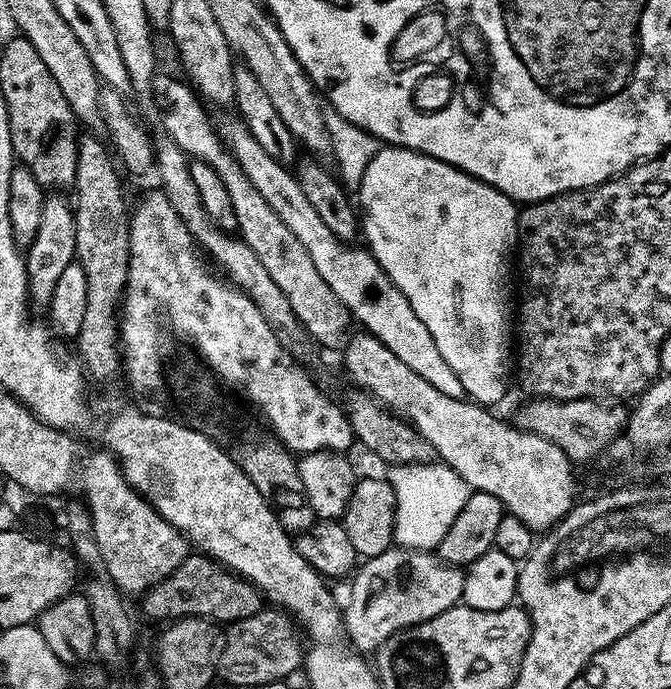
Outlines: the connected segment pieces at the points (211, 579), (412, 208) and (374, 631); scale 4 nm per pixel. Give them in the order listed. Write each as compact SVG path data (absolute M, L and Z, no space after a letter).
M189 554L161 584L143 593L142 600L144 612L152 620L171 622L181 616L204 616L224 626L252 617L264 606L263 596L248 580L203 554Z
M395 146L381 147L379 152L374 154L374 162L370 162L370 166L366 166L366 174L362 178L358 189L360 195L360 204L358 200L358 208L362 213L362 236L365 236L366 247L371 252L372 257L386 270L386 274L394 282L394 286L398 286L398 290L402 290L402 294L410 302L410 306L414 310L416 317L422 322L422 326L426 326L426 330L430 330L430 338L434 338L434 346L438 346L438 354L442 354L442 358L446 358L446 366L450 366L450 370L454 370L454 374L458 374L458 382L462 382L464 387L464 396L467 399L485 406L496 406L500 399L504 396L504 391L508 388L508 368L510 372L510 365L514 360L514 312L508 309L508 295L514 292L514 253L518 248L518 241L520 239L520 225L518 223L518 204L517 201L512 200L506 194L502 194L494 186L490 186L486 182L482 182L478 178L474 178L468 172L462 171L460 168L455 168L453 164L442 162L433 156L427 156L421 152L415 152L409 148L397 148Z
M393 546L387 548L387 550L382 554L367 557L367 559L357 567L354 575L351 577L350 583L352 583L352 597L349 598L348 605L345 603L342 608L344 635L348 637L348 643L361 654L375 654L379 652L380 647L382 647L394 634L398 634L404 628L413 628L414 626L418 626L422 622L426 622L430 618L434 618L446 610L455 608L456 605L461 603L464 599L464 572L461 571L457 565L445 564L444 561L440 559L439 555L433 554L431 551L417 550L415 548Z

